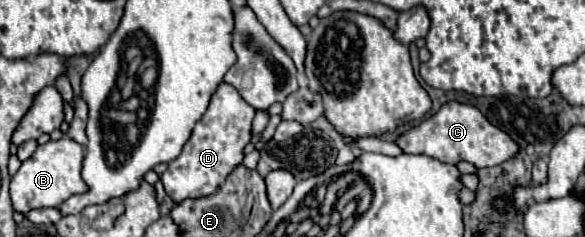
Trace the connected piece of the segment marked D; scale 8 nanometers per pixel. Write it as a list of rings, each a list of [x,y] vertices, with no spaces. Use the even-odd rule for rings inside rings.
[[[220,84],[210,98],[210,106],[204,116],[196,122],[192,136],[182,146],[178,158],[168,164],[168,170],[160,176],[166,188],[166,194],[174,202],[184,198],[200,198],[214,194],[224,178],[232,172],[234,166],[242,164],[242,148],[250,142],[250,124],[254,118],[254,108],[242,100],[238,90],[228,84]]]

